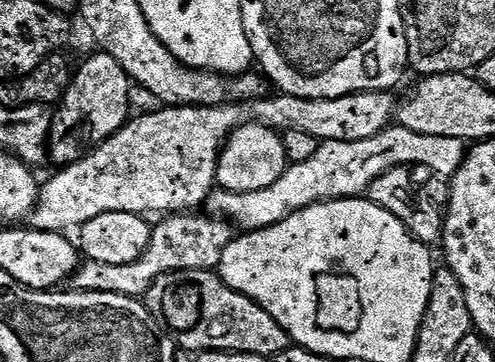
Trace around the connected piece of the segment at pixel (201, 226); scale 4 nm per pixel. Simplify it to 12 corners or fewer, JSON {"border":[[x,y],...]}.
{"border":[[168,215],[134,263],[85,260],[82,293],[143,298],[163,273],[215,270],[229,222]]}

